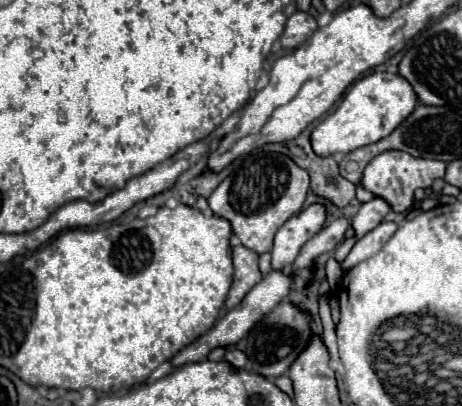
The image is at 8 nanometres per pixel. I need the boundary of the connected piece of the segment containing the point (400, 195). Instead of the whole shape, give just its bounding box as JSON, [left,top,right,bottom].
[362,150,446,212]

